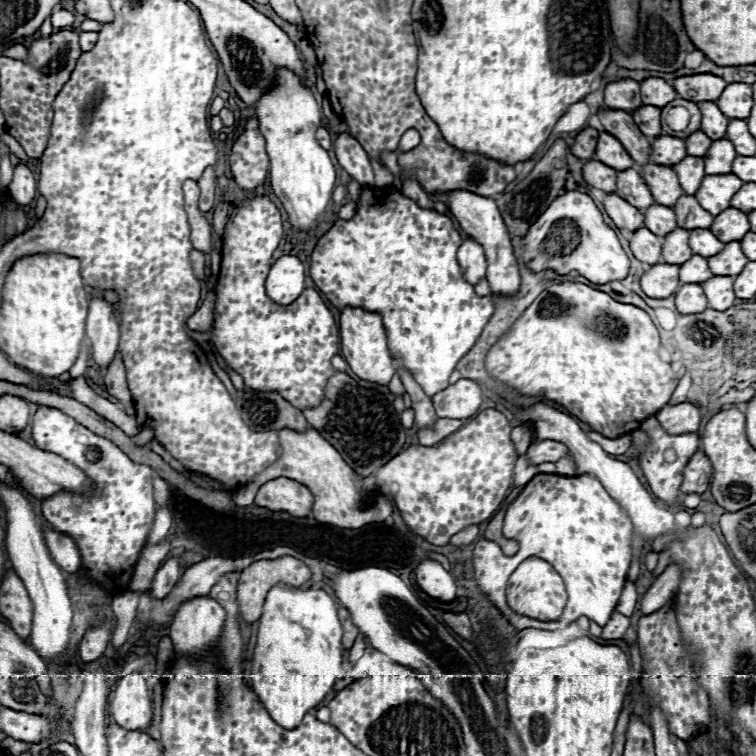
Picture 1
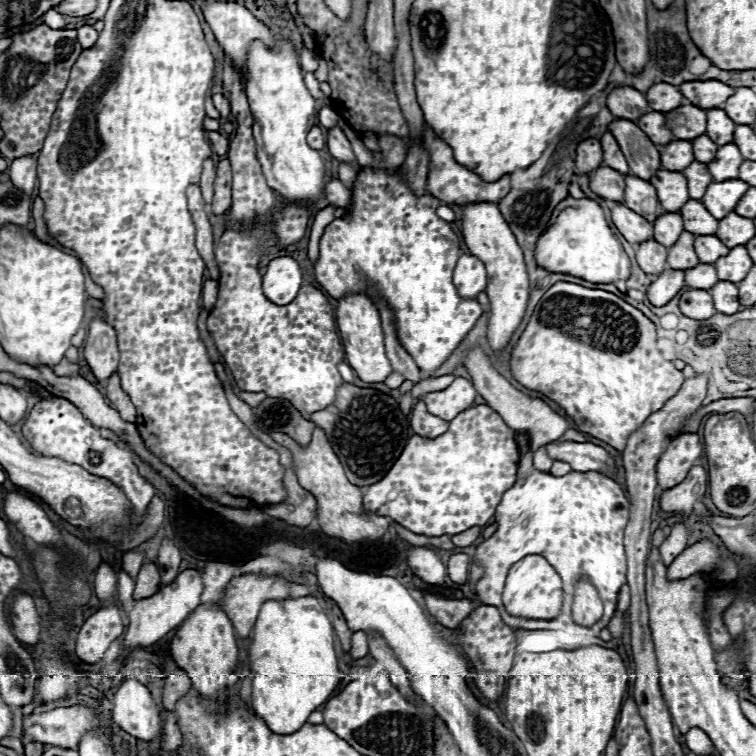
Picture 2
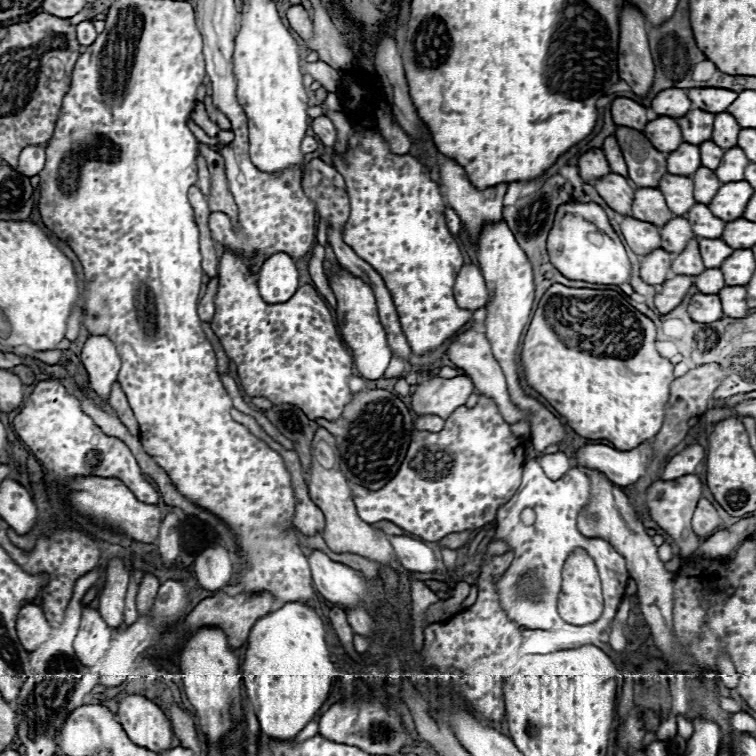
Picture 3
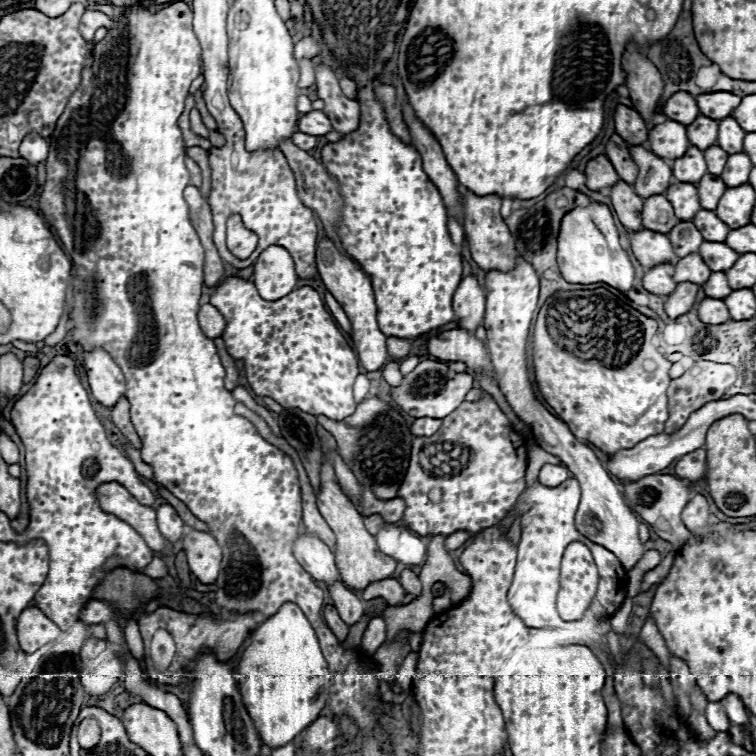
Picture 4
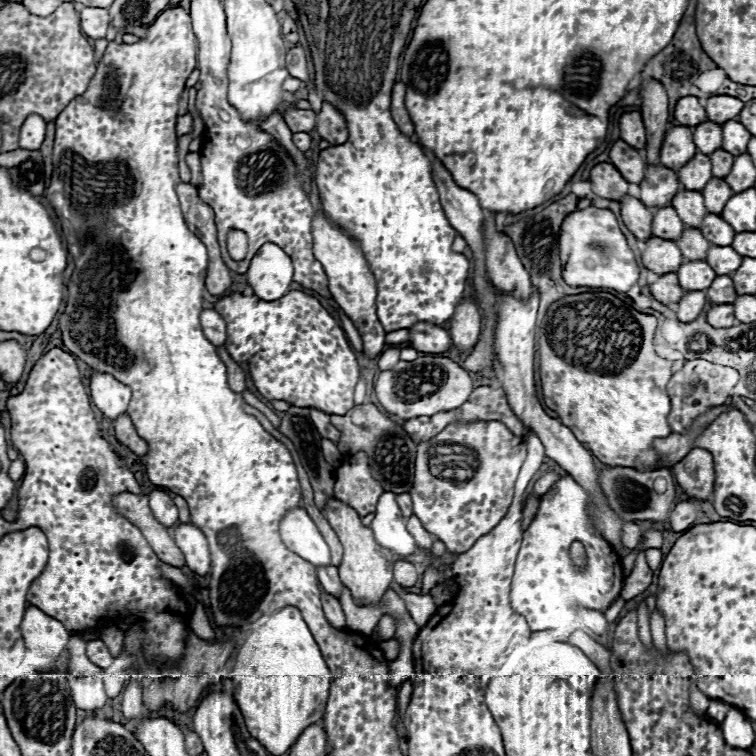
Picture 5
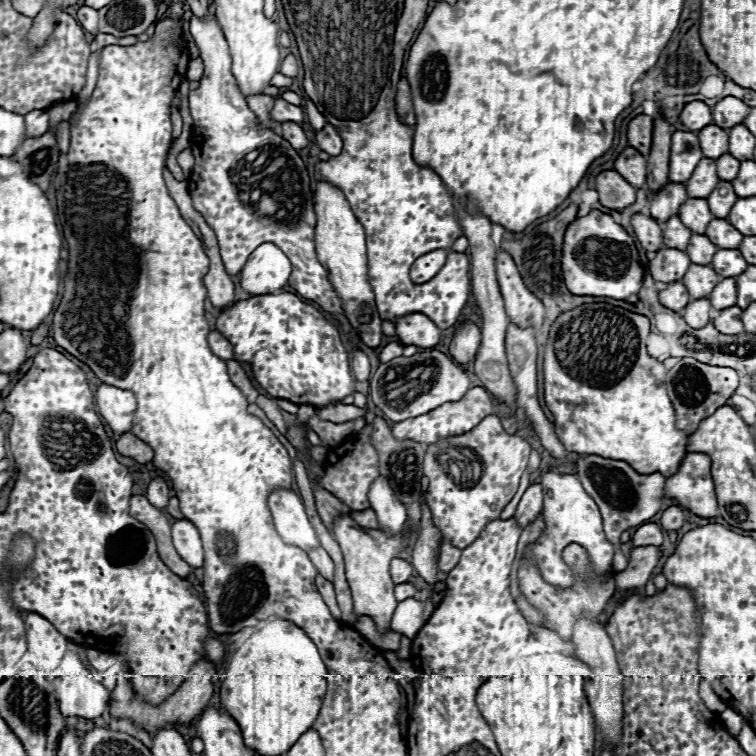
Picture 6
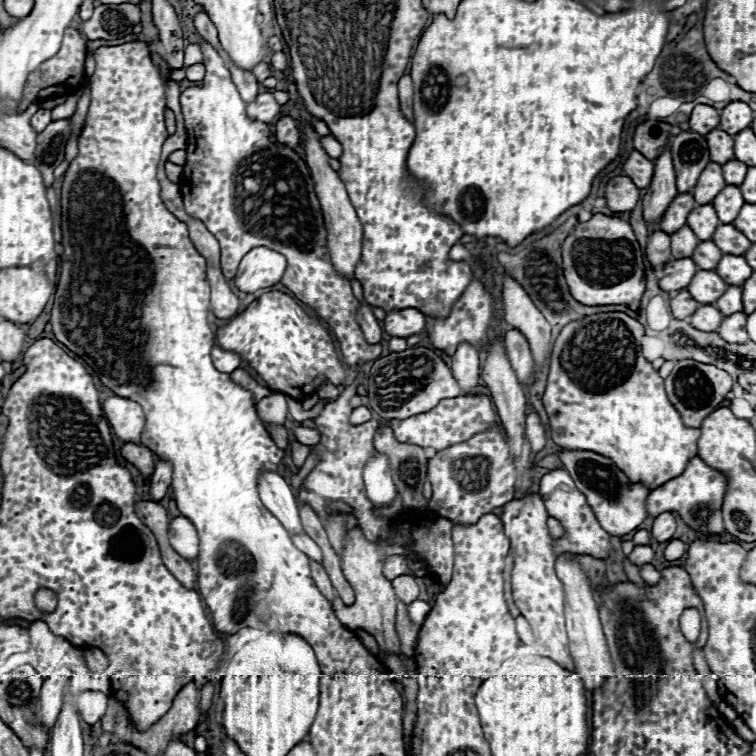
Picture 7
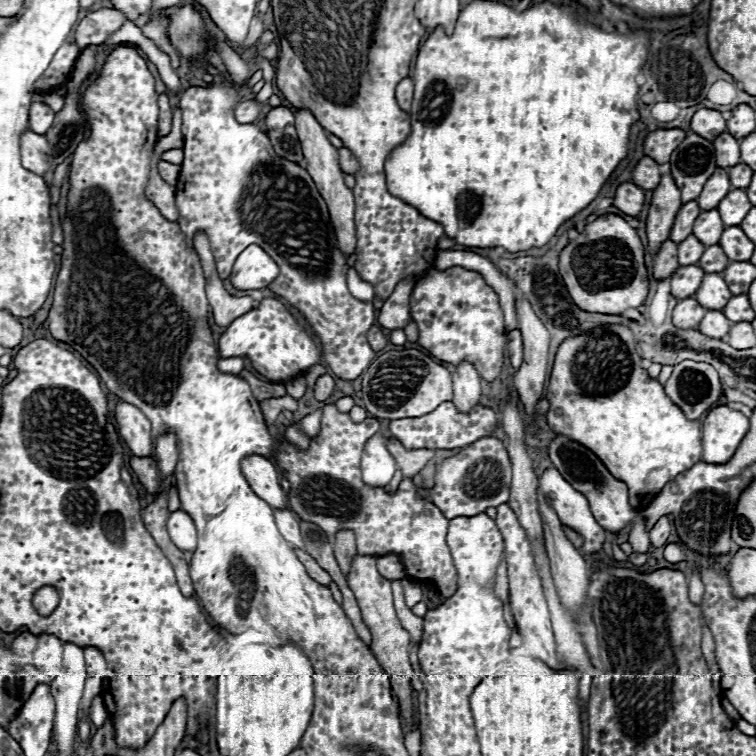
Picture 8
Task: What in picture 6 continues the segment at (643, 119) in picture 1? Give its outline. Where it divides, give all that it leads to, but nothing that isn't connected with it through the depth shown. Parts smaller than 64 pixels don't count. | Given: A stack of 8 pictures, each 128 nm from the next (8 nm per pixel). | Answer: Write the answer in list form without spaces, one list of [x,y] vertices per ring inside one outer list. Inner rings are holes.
[[[676,130],[672,134],[672,152],[670,152],[670,180],[672,182],[686,182],[696,164],[704,158],[700,150],[698,136],[694,132]]]

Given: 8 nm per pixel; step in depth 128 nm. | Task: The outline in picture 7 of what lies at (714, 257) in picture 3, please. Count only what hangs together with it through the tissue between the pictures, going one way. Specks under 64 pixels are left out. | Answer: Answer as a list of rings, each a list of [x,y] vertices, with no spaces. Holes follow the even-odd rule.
[[[724,254],[716,266],[716,274],[732,286],[742,286],[744,280],[748,280],[748,276],[752,274],[752,268],[748,266],[748,262],[744,260],[744,256],[728,256]]]

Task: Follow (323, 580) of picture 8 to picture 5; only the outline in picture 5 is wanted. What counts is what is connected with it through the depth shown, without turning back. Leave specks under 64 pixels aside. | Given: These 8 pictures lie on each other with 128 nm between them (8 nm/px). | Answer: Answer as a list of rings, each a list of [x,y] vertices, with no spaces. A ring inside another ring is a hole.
[[[322,592],[322,604],[324,604],[324,614],[326,614],[328,622],[330,622],[334,628],[340,628],[340,630],[346,628],[346,620],[344,620],[344,612],[342,612],[340,602],[338,602],[334,596]]]

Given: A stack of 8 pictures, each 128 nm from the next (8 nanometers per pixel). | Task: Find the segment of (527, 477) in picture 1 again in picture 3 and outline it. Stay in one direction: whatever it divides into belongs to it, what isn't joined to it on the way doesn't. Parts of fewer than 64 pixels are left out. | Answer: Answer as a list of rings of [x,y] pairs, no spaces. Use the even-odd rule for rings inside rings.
[[[468,330],[468,332],[460,334],[460,336],[450,344],[450,348],[448,348],[448,358],[450,358],[458,368],[464,370],[464,374],[474,382],[478,394],[484,394],[484,396],[488,396],[488,398],[492,398],[492,400],[496,402],[496,406],[498,406],[502,418],[504,418],[508,424],[514,424],[522,420],[530,423],[529,414],[520,410],[516,404],[512,404],[510,394],[508,394],[508,388],[506,388],[504,374],[502,374],[498,362],[494,360],[492,350],[490,350],[490,342],[486,340],[484,334],[478,334],[478,332],[474,332],[474,330]]]

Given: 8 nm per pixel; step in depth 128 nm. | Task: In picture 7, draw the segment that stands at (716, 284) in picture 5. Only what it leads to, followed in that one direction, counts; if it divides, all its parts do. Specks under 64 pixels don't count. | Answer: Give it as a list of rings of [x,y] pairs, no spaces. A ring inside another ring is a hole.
[[[728,286],[724,296],[720,296],[720,300],[716,300],[714,306],[724,316],[730,316],[734,312],[742,312],[742,288],[740,286]]]

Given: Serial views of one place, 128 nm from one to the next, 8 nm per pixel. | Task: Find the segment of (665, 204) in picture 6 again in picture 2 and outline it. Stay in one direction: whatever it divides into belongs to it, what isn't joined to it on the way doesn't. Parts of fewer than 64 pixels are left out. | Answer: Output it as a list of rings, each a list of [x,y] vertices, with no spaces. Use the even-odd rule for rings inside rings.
[[[614,120],[608,124],[608,130],[614,134],[620,144],[630,172],[642,180],[650,180],[656,170],[660,170],[660,152],[650,142],[650,138],[630,120]]]

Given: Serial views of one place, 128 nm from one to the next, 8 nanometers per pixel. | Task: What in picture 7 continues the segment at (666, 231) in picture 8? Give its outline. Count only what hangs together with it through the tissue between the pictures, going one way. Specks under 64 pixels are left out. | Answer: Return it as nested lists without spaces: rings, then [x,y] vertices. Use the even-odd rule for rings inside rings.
[[[664,146],[664,152],[654,160],[654,176],[648,186],[648,192],[644,196],[644,218],[646,222],[658,222],[668,208],[668,204],[676,196],[676,174],[672,168],[670,148]]]

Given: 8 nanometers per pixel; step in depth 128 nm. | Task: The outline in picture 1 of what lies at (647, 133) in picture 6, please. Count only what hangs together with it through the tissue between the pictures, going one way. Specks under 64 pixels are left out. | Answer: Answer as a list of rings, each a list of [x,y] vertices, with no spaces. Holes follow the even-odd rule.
[[[622,78],[622,80],[616,80],[616,82],[606,84],[604,104],[608,108],[634,112],[636,108],[642,106],[642,100],[640,100],[640,84],[636,80],[630,80],[630,78]]]

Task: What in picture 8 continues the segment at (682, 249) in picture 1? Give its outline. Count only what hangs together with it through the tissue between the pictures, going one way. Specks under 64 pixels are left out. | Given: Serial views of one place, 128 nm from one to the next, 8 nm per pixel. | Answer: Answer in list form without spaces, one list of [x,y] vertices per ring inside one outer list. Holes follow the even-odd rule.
[[[704,274],[704,280],[694,298],[708,310],[722,310],[730,296],[732,292],[728,290],[722,274]]]

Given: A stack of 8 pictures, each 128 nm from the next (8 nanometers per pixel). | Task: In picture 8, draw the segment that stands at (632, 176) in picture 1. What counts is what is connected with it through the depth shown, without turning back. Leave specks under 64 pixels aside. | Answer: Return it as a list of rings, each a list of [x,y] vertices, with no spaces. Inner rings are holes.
[[[688,236],[688,240],[682,240],[678,244],[678,262],[682,266],[686,264],[696,264],[700,260],[700,256],[704,254],[704,244],[700,244],[700,240],[696,240],[696,236]]]

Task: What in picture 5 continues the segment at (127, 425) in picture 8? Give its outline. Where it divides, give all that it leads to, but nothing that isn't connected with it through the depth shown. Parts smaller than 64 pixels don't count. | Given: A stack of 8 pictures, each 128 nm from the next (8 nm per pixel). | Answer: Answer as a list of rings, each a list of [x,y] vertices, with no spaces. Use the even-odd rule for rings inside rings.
[[[94,372],[92,374],[90,392],[92,392],[92,402],[110,420],[114,420],[126,412],[130,396],[132,396],[130,388],[120,384],[114,376],[108,376],[108,372]]]

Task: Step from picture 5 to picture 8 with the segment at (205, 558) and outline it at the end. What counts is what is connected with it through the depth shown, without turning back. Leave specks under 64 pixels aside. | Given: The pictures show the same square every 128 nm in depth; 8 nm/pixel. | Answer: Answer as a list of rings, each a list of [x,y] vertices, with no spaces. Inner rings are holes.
[[[176,510],[170,514],[168,518],[168,534],[170,534],[170,540],[176,544],[176,548],[180,548],[182,552],[194,552],[196,550],[196,528],[194,528],[194,522],[192,518],[182,512],[182,510]]]

